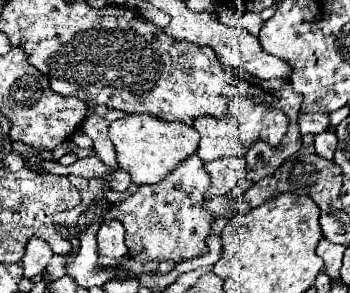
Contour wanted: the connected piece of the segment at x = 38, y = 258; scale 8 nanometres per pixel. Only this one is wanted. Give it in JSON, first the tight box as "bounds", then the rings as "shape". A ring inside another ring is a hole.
{"bounds":[21,237,53,277],"shape":[[[33,237],[27,243],[25,255],[21,259],[21,263],[23,263],[23,275],[25,277],[35,277],[35,275],[43,273],[51,257],[53,257],[53,251],[49,249],[49,245],[45,245],[45,241]]]}

